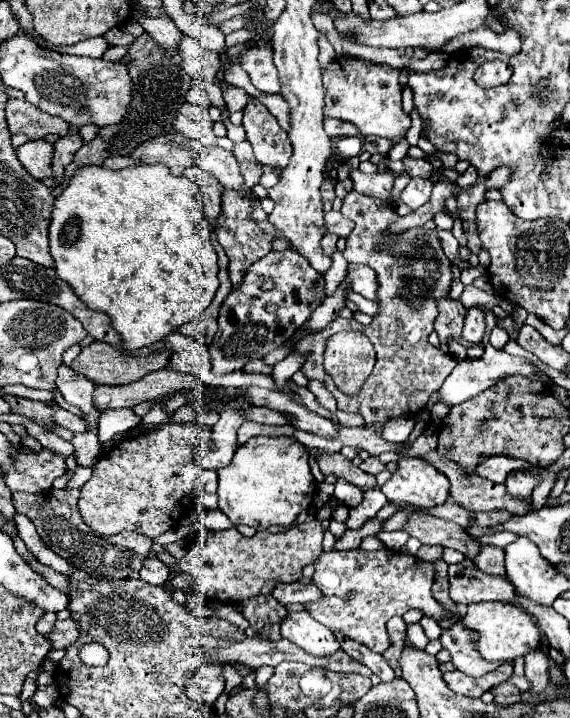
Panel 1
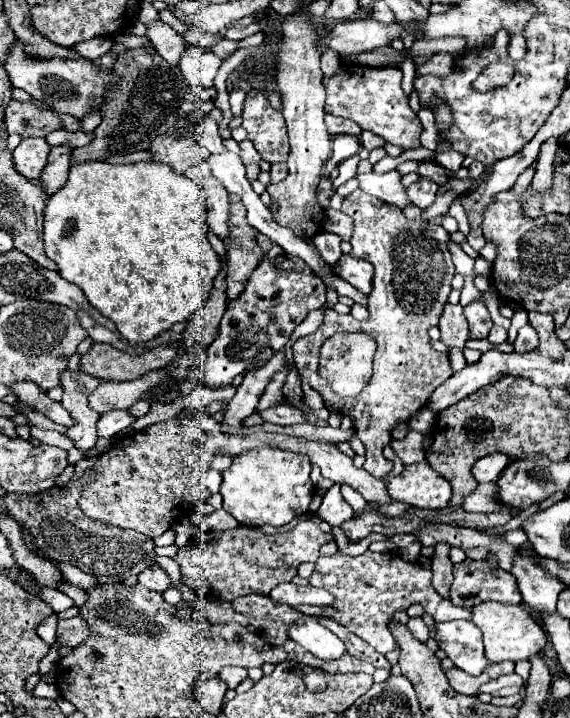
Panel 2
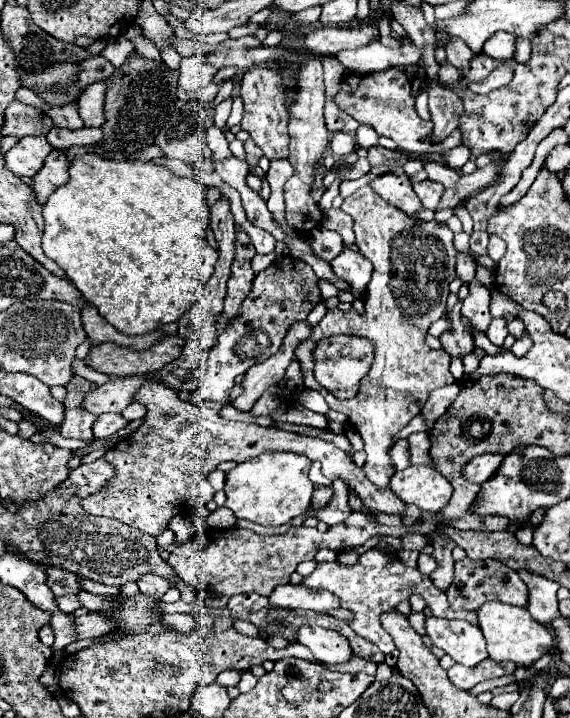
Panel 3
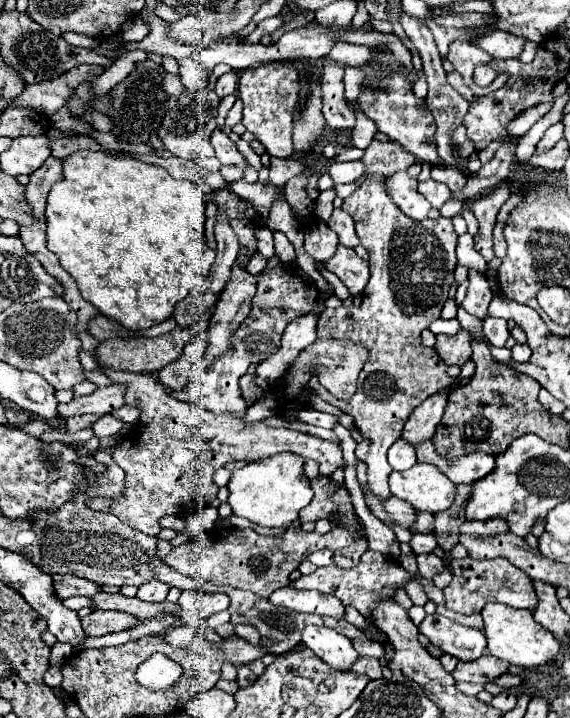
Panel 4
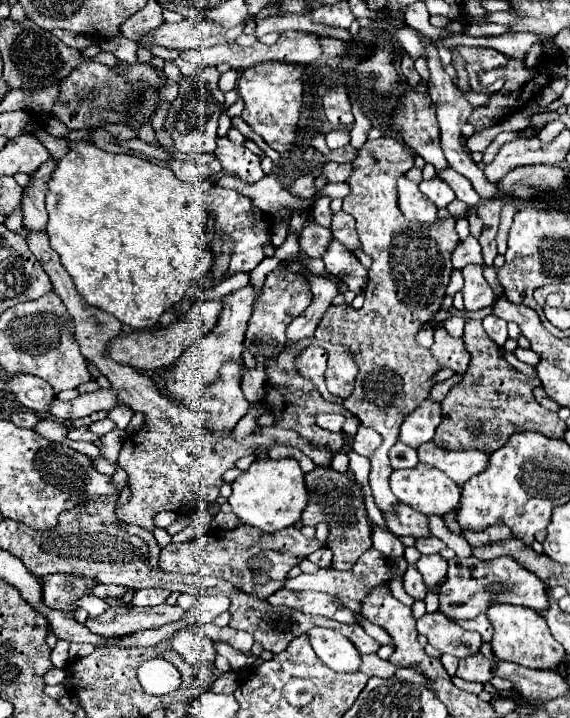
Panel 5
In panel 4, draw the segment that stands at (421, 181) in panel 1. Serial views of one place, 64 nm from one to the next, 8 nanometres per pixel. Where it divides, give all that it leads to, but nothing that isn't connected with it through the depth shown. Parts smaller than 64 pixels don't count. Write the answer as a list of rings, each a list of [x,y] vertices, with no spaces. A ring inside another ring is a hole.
[[[436,180],[420,182],[418,188],[420,188],[420,194],[424,194],[428,198],[428,202],[432,204],[432,208],[442,208],[452,198],[448,186],[442,184],[442,182],[436,182]]]

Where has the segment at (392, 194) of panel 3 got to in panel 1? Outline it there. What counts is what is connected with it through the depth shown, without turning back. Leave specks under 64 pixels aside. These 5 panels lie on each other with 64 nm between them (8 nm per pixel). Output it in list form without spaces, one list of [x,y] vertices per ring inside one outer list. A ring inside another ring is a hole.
[[[354,170],[350,174],[350,180],[354,182],[354,190],[358,190],[362,194],[368,194],[368,196],[374,196],[374,198],[380,198],[386,202],[392,200],[392,194],[390,194],[392,186],[394,186],[394,174],[392,172],[362,174],[360,170]]]

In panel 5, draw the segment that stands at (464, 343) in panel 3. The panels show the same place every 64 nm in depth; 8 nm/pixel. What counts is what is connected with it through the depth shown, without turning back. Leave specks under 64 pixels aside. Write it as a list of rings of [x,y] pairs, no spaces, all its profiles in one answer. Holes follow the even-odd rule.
[[[444,328],[434,330],[434,344],[430,352],[442,368],[450,368],[456,374],[464,374],[468,368],[470,356],[462,344],[462,338],[452,338]]]

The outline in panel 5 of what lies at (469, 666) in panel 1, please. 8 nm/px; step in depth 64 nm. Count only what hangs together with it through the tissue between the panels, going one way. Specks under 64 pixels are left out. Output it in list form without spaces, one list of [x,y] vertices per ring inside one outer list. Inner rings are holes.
[[[426,612],[422,618],[418,618],[418,634],[424,634],[434,648],[454,654],[456,658],[466,658],[478,652],[482,644],[478,632],[464,630],[440,612]]]

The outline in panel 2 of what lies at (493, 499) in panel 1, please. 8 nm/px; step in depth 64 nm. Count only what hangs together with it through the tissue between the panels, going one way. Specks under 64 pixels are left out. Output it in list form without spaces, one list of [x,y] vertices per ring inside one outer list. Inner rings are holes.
[[[486,482],[486,484],[478,484],[476,492],[470,494],[462,508],[466,512],[494,512],[494,510],[500,510],[500,506],[496,504],[496,500],[492,500],[492,496],[496,496],[496,484],[494,482]]]

